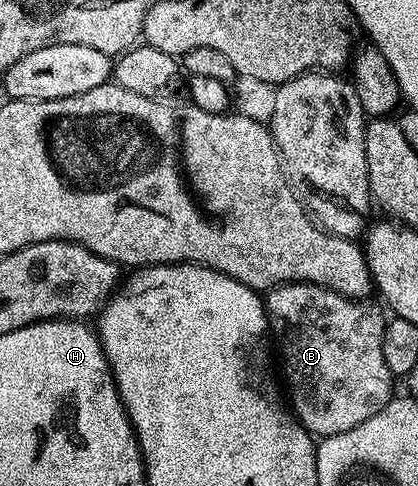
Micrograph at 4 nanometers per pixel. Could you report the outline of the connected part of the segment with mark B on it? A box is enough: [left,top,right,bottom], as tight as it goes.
[266,284,393,437]

